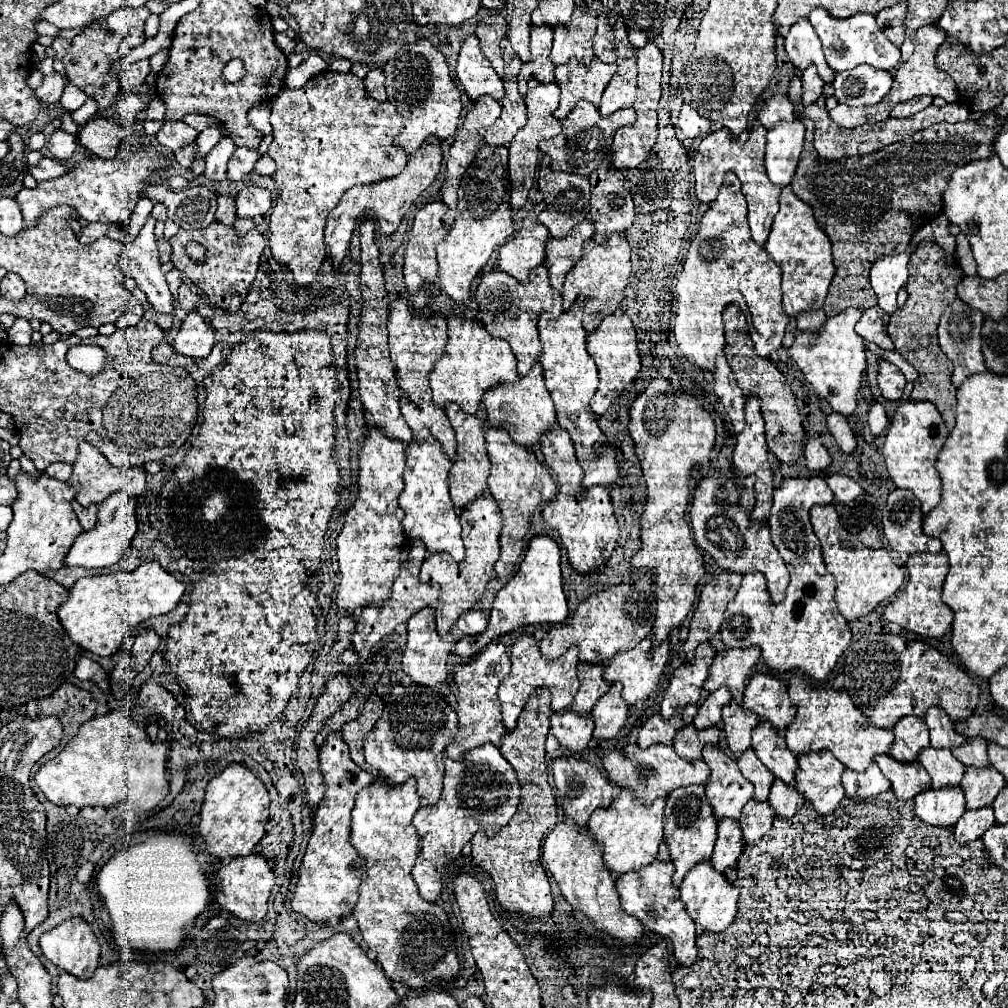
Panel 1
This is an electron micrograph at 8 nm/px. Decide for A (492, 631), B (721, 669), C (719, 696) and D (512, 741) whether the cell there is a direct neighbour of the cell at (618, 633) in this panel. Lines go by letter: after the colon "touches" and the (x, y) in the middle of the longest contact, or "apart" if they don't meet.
A: touches (567, 607)
B: apart
C: apart
D: apart

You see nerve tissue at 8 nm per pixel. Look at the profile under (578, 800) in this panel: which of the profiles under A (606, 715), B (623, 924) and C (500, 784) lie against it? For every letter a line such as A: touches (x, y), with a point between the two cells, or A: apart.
A: apart
B: touches (575, 824)
C: apart

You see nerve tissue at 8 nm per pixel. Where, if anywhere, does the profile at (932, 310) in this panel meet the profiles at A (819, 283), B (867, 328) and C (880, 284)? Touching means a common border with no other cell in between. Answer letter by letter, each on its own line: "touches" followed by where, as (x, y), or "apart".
A: apart
B: touches (889, 334)
C: touches (907, 271)

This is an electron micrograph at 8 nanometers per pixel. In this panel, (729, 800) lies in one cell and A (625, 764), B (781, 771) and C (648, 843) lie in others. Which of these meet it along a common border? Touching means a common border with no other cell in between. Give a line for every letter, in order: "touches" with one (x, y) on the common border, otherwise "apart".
A: touches (709, 770)
B: apart
C: apart

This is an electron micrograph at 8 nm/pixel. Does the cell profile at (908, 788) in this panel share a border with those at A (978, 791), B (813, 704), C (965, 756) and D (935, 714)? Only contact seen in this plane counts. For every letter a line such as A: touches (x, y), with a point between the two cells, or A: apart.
A: apart
B: touches (880, 754)
C: apart
D: apart

